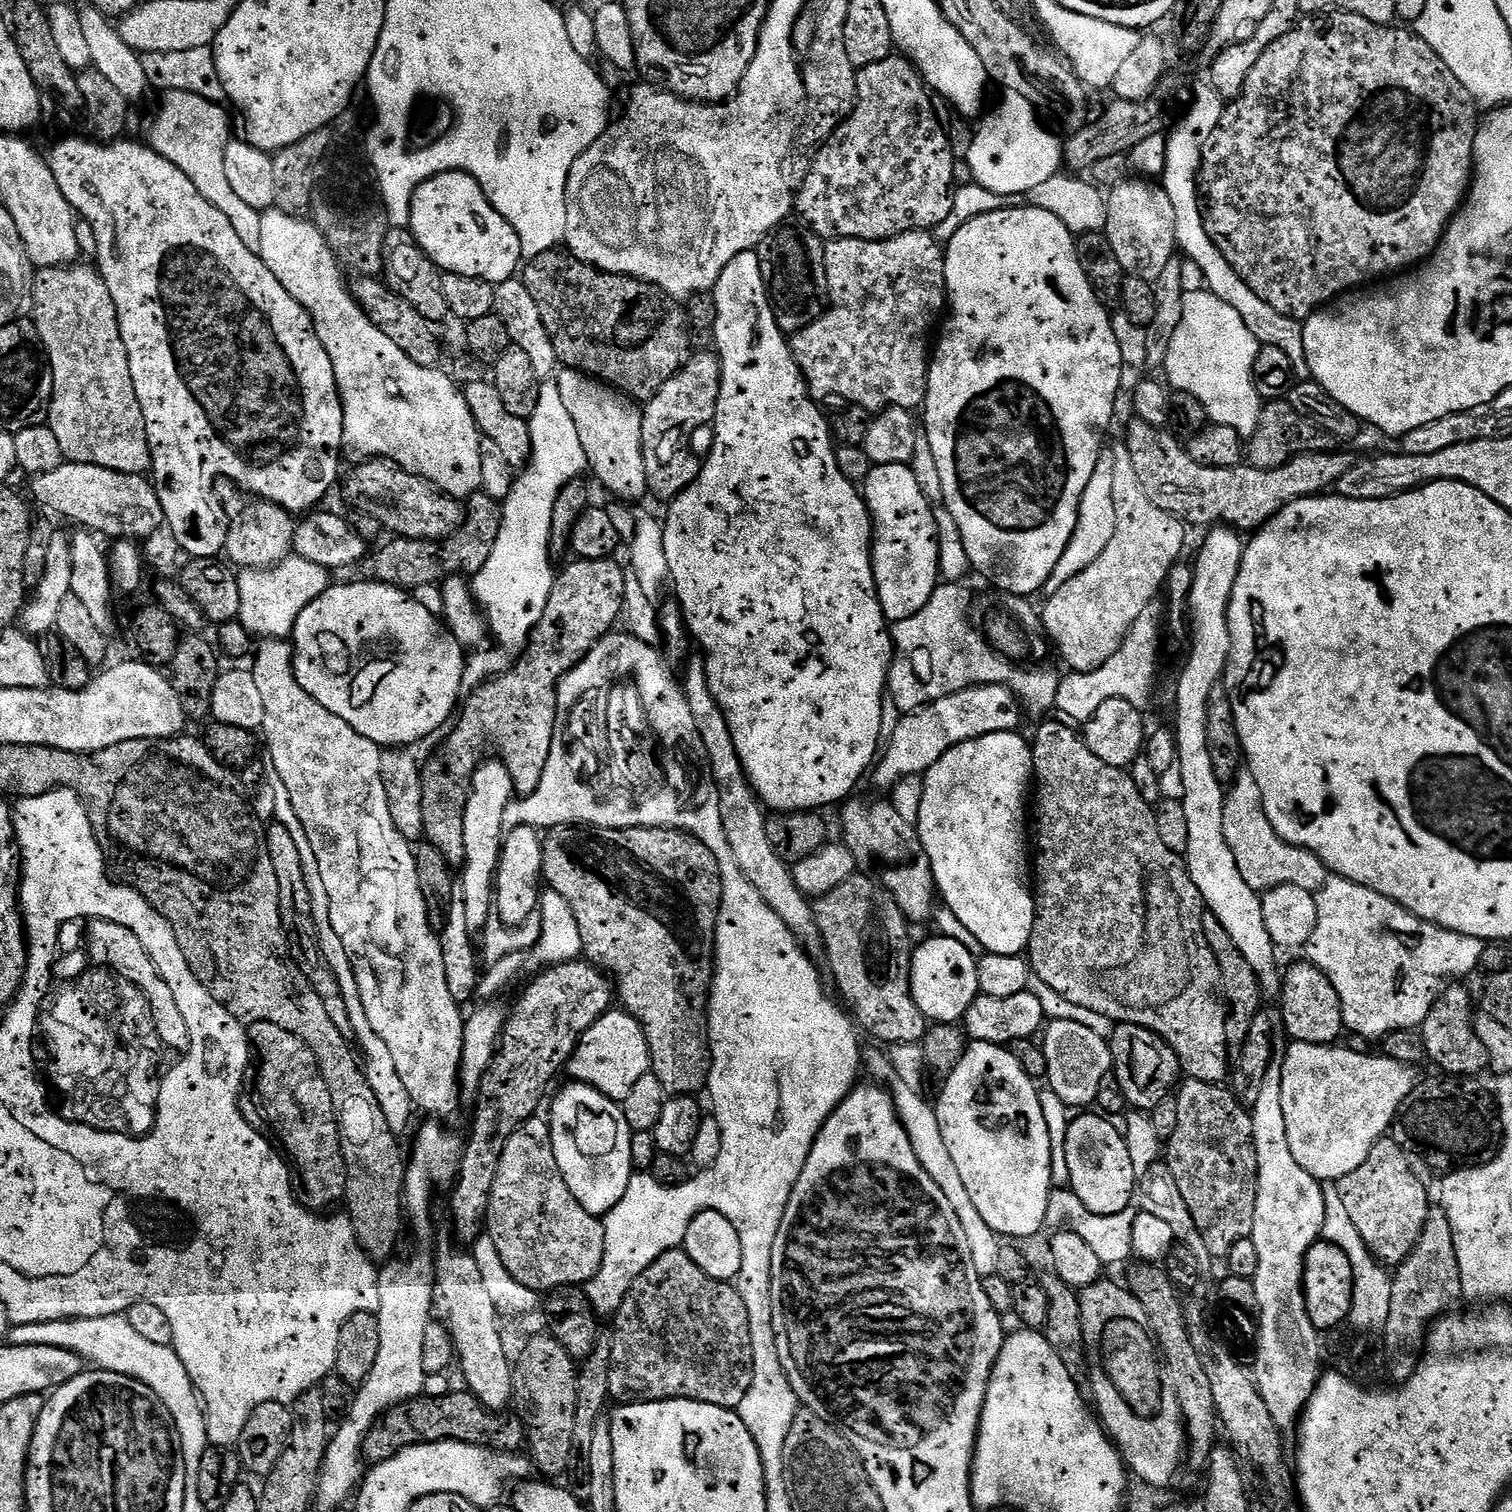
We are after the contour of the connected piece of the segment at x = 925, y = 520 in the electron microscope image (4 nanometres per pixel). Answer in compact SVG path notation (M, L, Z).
M906 464L873 466L863 482L862 495L872 518L872 569L884 619L905 620L930 602L942 580L933 505L922 494L911 467Z

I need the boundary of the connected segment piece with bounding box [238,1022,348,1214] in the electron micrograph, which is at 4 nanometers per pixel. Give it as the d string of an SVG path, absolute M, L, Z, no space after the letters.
M254 1022L247 1025L250 1059L248 1070L238 1097L240 1113L250 1122L251 1128L267 1136L284 1157L292 1174L292 1190L296 1199L310 1212L327 1213L336 1203L341 1203L346 1194L346 1162L340 1145L340 1123L334 1110L334 1098L330 1098L330 1086L320 1073L316 1055L302 1038L274 1026L274 1022Z

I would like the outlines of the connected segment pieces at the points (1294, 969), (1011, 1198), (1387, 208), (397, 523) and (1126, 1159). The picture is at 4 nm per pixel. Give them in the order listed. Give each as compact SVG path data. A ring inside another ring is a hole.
M1311 962L1304 964L1292 964L1282 976L1278 1003L1284 1014L1284 1024L1292 1035L1291 1039L1297 1044L1327 1044L1335 1045L1340 1035L1345 1035L1344 1015L1342 1014L1342 1002L1338 998L1338 990L1322 974L1318 966Z
M977 1040L965 1047L958 1066L954 1066L938 1096L940 1101L935 1101L934 1107L938 1114L938 1126L942 1126L942 1139L946 1141L950 1159L955 1162L966 1191L970 1193L974 1207L978 1209L978 1214L982 1214L986 1226L990 1226L997 1236L1016 1242L1038 1235L1040 1227L1045 1227L1048 1199L1054 1189L1051 1182L1050 1133L1042 1116L1037 1081L1028 1076L1007 1047Z
M1333 10L1323 14L1312 14L1307 18L1301 19L1295 28L1291 28L1286 34L1282 34L1282 38L1278 38L1270 46L1266 46L1266 54L1262 54L1262 58L1258 58L1258 63L1254 66L1254 70L1250 70L1250 75L1246 78L1246 86L1242 86L1240 95L1227 105L1228 109L1223 109L1223 111L1220 112L1219 126L1214 130L1214 134L1210 134L1210 138L1204 141L1204 149L1200 152L1198 195L1204 214L1206 234L1210 234L1214 246L1218 246L1218 250L1222 250L1226 262L1230 262L1230 266L1240 275L1242 282L1246 282L1246 286L1250 286L1250 290L1254 290L1254 294L1258 294L1258 298L1262 298L1262 302L1270 302L1270 306L1274 306L1274 310L1278 310L1278 314L1286 314L1290 318L1303 322L1307 320L1317 308L1322 308L1325 304L1353 290L1359 289L1361 286L1367 285L1377 278L1384 278L1389 274L1396 274L1401 270L1411 269L1413 266L1427 261L1432 253L1436 251L1440 241L1444 239L1445 228L1452 223L1452 217L1461 211L1466 199L1466 193L1474 175L1472 155L1474 154L1476 130L1479 128L1480 121L1482 121L1484 116L1492 112L1495 107L1492 104L1480 100L1480 97L1476 96L1475 92L1472 92L1472 89L1464 84L1460 76L1456 75L1456 72L1452 70L1452 65L1448 64L1444 56L1440 55L1440 52L1430 50L1427 42L1424 41L1421 36L1416 35L1415 31L1408 29L1407 32L1404 28L1396 27L1397 26L1393 26L1392 24L1370 22L1370 18L1362 18L1353 12L1342 12L1339 10Z
M387 458L365 459L348 477L346 476L343 477L342 488L344 484L344 496L348 499L349 504L347 507L378 518L382 528L389 533L392 531L393 537L405 540L445 540L448 536L453 536L464 524L466 508L461 501L455 500L453 496L447 496L429 480L424 480L404 468L399 468L393 460Z
M1080 1114L1080 1116L1069 1123L1066 1130L1066 1161L1070 1170L1070 1190L1080 1199L1082 1206L1086 1206L1086 1210L1090 1210L1094 1214L1102 1214L1109 1216L1110 1214L1118 1214L1122 1210L1126 1210L1133 1203L1132 1195L1138 1192L1138 1177L1134 1170L1134 1162L1130 1162L1130 1150L1126 1150L1126 1142L1124 1141L1123 1131L1119 1127L1115 1128L1111 1119L1105 1118L1103 1115L1084 1116L1088 1114Z

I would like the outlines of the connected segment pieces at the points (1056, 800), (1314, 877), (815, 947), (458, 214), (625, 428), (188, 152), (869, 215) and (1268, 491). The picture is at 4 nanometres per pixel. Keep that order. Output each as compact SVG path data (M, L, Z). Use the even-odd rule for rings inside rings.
M1048 718L1043 721L1044 724L1036 732L1036 744L1031 745L1032 749L1032 771L1034 773L1034 796L1037 796L1036 800L1036 836L1034 832L1034 895L1036 898L1036 921L1033 926L1033 934L1029 940L1029 944L1026 949L1027 959L1030 961L1032 966L1032 971L1034 976L1040 979L1042 982L1046 983L1047 986L1050 986L1051 989L1056 990L1062 998L1066 998L1067 1001L1072 1002L1078 1007L1085 1007L1087 1010L1094 1010L1097 1014L1104 1014L1106 1017L1115 1021L1116 1024L1137 1024L1138 1026L1146 1026L1152 1032L1157 1032L1159 1036L1164 1039L1174 1050L1174 1054L1180 1059L1180 1067L1182 1069L1183 1075L1185 1077L1201 1080L1202 1082L1210 1082L1211 1084L1224 1084L1225 1081L1229 1079L1230 1076L1230 1053L1228 1051L1228 1043L1226 1042L1226 1018L1228 1017L1228 1005L1224 998L1224 987L1222 986L1222 970L1218 970L1218 958L1214 958L1214 950L1208 948L1208 943L1206 942L1206 934L1204 933L1204 924L1140 924L1140 922L1114 922L1114 920L1120 920L1118 914L1108 914L1108 882L1112 882L1112 890L1114 890L1114 898L1120 900L1120 906L1122 906L1122 900L1132 900L1130 904L1134 906L1136 900L1138 900L1138 870L1140 870L1140 864L1144 864L1146 860L1162 860L1162 864L1168 864L1170 868L1170 876L1174 876L1174 886L1180 890L1180 898L1182 898L1182 904L1186 910L1196 910L1198 914L1198 908L1205 908L1204 899L1202 894L1198 890L1198 886L1194 886L1194 878L1190 878L1190 870L1188 869L1185 857L1178 852L1166 852L1170 850L1162 843L1162 838L1158 835L1158 822L1156 821L1156 813L1154 811L1153 805L1150 805L1146 802L1146 798L1142 798L1142 794L1138 794L1138 786L1134 786L1131 775L1123 768L1115 768L1114 766L1106 766L1106 762L1102 762L1102 758L1095 756L1091 750L1086 746L1086 742L1082 739L1081 733L1077 731L1071 723L1063 722L1064 724L1059 724L1058 721L1052 720L1053 718ZM1108 874L1114 874L1114 878L1110 878Z
M1246 770L1236 773L1235 781L1224 797L1222 834L1226 834L1226 842L1230 842L1234 862L1238 862L1238 874L1242 874L1246 886L1258 894L1287 884L1302 886L1302 890L1310 890L1315 894L1322 890L1322 886L1326 886L1330 878L1328 868L1315 854L1286 842L1276 833L1274 826L1270 826L1270 818L1266 818L1262 802L1262 790L1258 790L1258 782L1254 782Z
M700 654L694 656L687 661L689 664L684 676L682 675L682 687L688 695L690 714L694 714L694 726L699 743L701 745L704 743L704 748L708 751L708 764L712 767L713 778L716 779L714 796L720 801L722 826L726 830L730 850L734 850L734 858L742 874L750 882L750 886L754 886L754 890L762 894L764 901L782 918L782 922L786 922L786 926L796 935L804 951L813 958L819 957L819 952L820 955L822 952L822 937L816 925L816 909L813 901L805 896L802 890L798 890L788 861L780 857L778 850L774 850L774 842L770 842L770 834L766 834L768 825L766 809L760 803L756 791L752 789L748 775L744 773L724 711L718 706L708 685L704 657Z
M445 170L419 184L412 195L408 222L424 253L444 272L466 274L466 278L482 278L497 285L513 279L521 267L514 226L494 210L482 186L465 172Z
M564 368L555 377L558 394L562 394L562 403L574 418L574 426L578 426L578 438L582 438L582 450L586 450L586 459L591 475L596 475L620 502L633 502L649 495L644 451L642 450L642 418L641 405L627 397L623 392L591 377L586 372L578 372L574 368Z
M170 90L164 92L159 98L160 109L156 112L156 117L152 120L152 129L146 137L147 143L162 158L174 162L194 186L198 186L198 194L210 202L226 218L230 218L230 226L234 226L234 231L238 238L242 238L242 246L246 250L259 253L262 246L262 218L260 212L254 206L246 206L238 194L230 186L226 178L226 146L230 139L228 133L228 112L223 108L223 103L216 103L199 97L198 94L187 93L186 90Z
M893 54L882 62L874 62L874 66L866 66L859 69L856 74L856 105L852 108L851 116L847 116L837 126L837 130L824 144L820 145L816 154L812 157L812 165L806 178L798 186L794 196L794 212L807 227L817 232L822 238L828 240L888 240L891 236L901 236L904 232L923 232L934 230L950 214L952 205L952 193L956 180L956 156L952 153L952 144L936 117L936 108L932 105L933 97L930 89L911 60L900 54Z
M1137 419L1131 423L1126 443L1142 490L1146 490L1150 502L1154 502L1158 510L1166 510L1188 526L1224 525L1240 530L1259 530L1290 502L1335 489L1342 474L1354 466L1354 457L1350 453L1333 450L1307 452L1277 468L1253 468L1244 462L1236 468L1207 468L1190 458L1187 447L1179 444L1171 431Z

